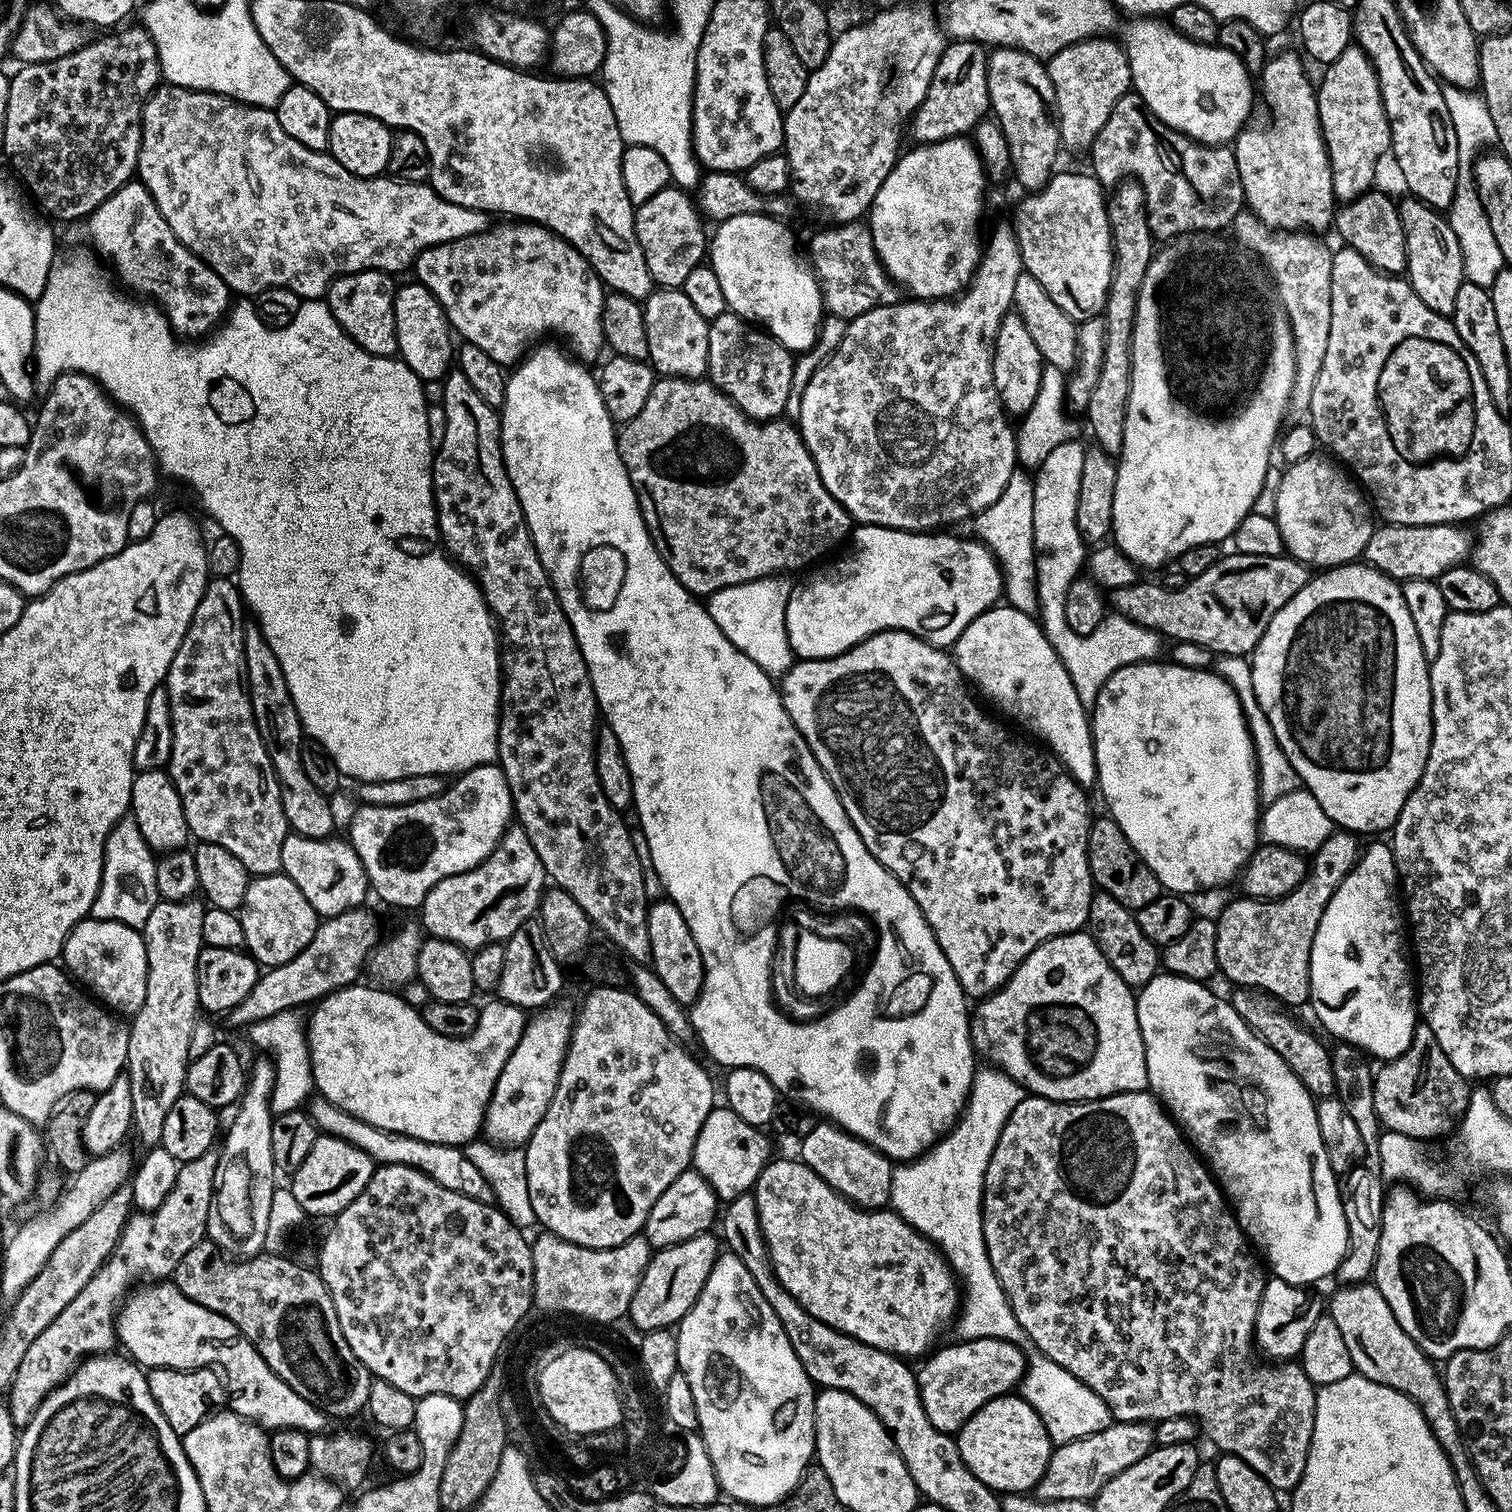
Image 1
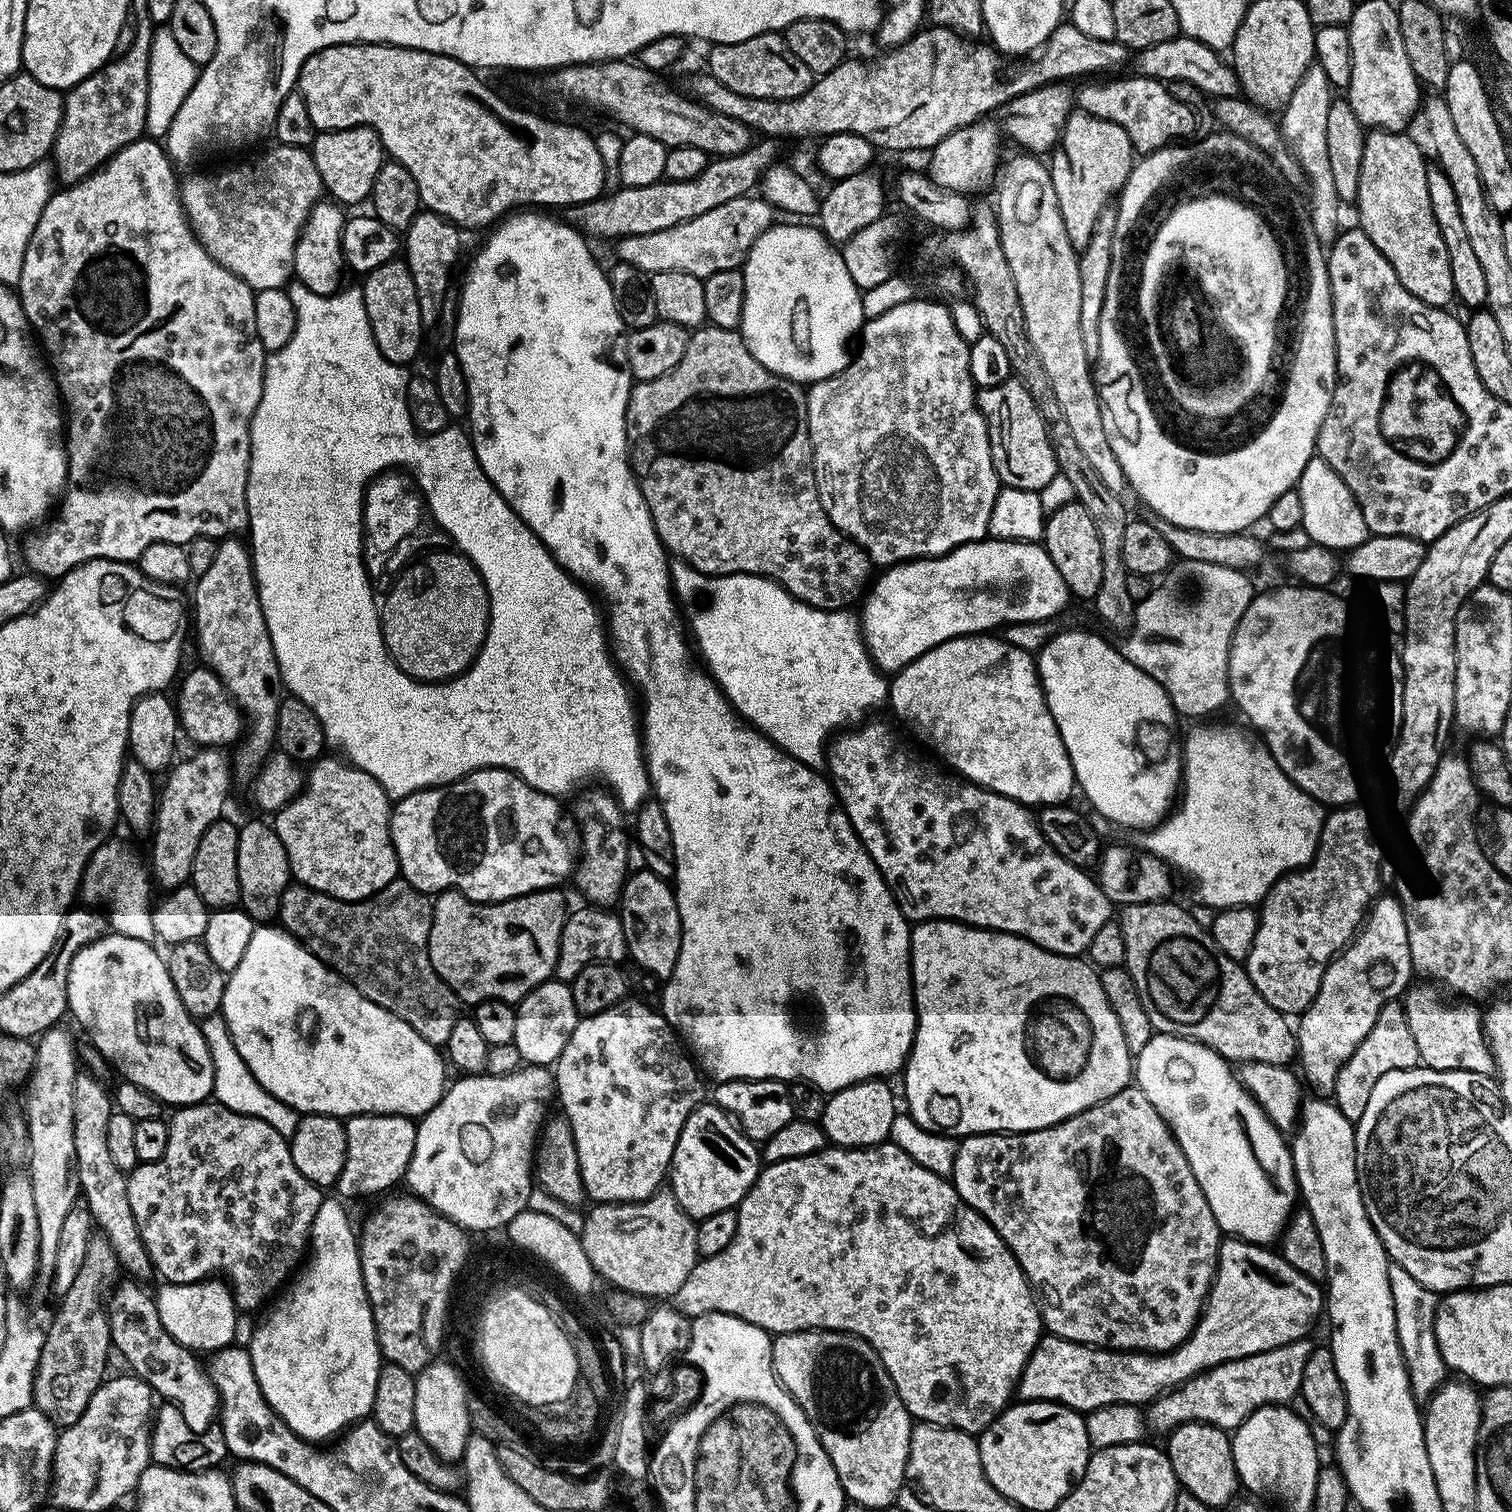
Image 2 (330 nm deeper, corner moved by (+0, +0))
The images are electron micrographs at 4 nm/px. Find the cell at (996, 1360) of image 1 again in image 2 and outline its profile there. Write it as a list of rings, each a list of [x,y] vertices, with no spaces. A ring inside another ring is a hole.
[[[1221,1239],[1216,1276],[1212,1279],[1212,1288],[1208,1291],[1204,1311],[1200,1314],[1196,1329],[1188,1335],[1183,1344],[1179,1344],[1170,1352],[1163,1354],[1122,1352],[1091,1344],[1075,1344],[1069,1340],[1060,1340],[1051,1334],[1045,1335],[1032,1351],[1032,1357],[1028,1359],[1024,1372],[1020,1375],[1019,1399],[1021,1401],[1052,1400],[1055,1404],[1065,1404],[1068,1408],[1075,1408],[1081,1414],[1111,1404],[1148,1406],[1157,1396],[1179,1388],[1181,1384],[1206,1371],[1207,1368],[1305,1339],[1309,1335],[1308,1331],[1311,1330],[1312,1323],[1316,1320],[1316,1315],[1319,1312],[1321,1315],[1326,1304],[1321,1285],[1306,1274],[1294,1270],[1294,1266],[1286,1263],[1279,1251],[1271,1252],[1272,1250],[1268,1246],[1250,1244],[1247,1240]]]

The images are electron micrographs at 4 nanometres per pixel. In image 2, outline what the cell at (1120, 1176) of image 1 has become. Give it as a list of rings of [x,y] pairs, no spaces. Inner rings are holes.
[[[1124,1088],[1109,1100],[1042,1130],[1007,1134],[983,1132],[980,1136],[963,1137],[956,1150],[950,1179],[961,1198],[975,1212],[982,1214],[990,1226],[994,1226],[1002,1242],[1006,1242],[1014,1254],[1018,1266],[1022,1266],[1038,1297],[1043,1327],[1051,1335],[1075,1344],[1091,1344],[1122,1352],[1163,1354],[1183,1344],[1196,1329],[1208,1291],[1212,1288],[1212,1279],[1216,1276],[1222,1233],[1210,1210],[1210,1202],[1206,1202],[1206,1194],[1202,1194],[1202,1186],[1198,1186],[1198,1178],[1194,1178],[1194,1170],[1190,1170],[1190,1162],[1186,1162],[1186,1154],[1182,1154],[1168,1123],[1160,1117],[1158,1110],[1154,1110],[1154,1106],[1150,1106],[1150,1098],[1146,1098],[1140,1088]]]

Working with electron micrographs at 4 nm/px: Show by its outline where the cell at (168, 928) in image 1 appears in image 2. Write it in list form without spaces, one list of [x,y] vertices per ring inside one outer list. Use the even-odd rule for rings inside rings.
[[[202,748],[193,753],[189,760],[181,759],[163,777],[164,788],[162,784],[158,792],[156,823],[150,836],[150,872],[155,883],[159,887],[161,884],[164,890],[179,888],[191,881],[194,854],[198,854],[198,842],[202,842],[202,834],[210,830],[212,823],[225,815],[224,803],[228,800],[228,791],[231,790],[232,784],[234,785],[234,769],[227,751]]]

